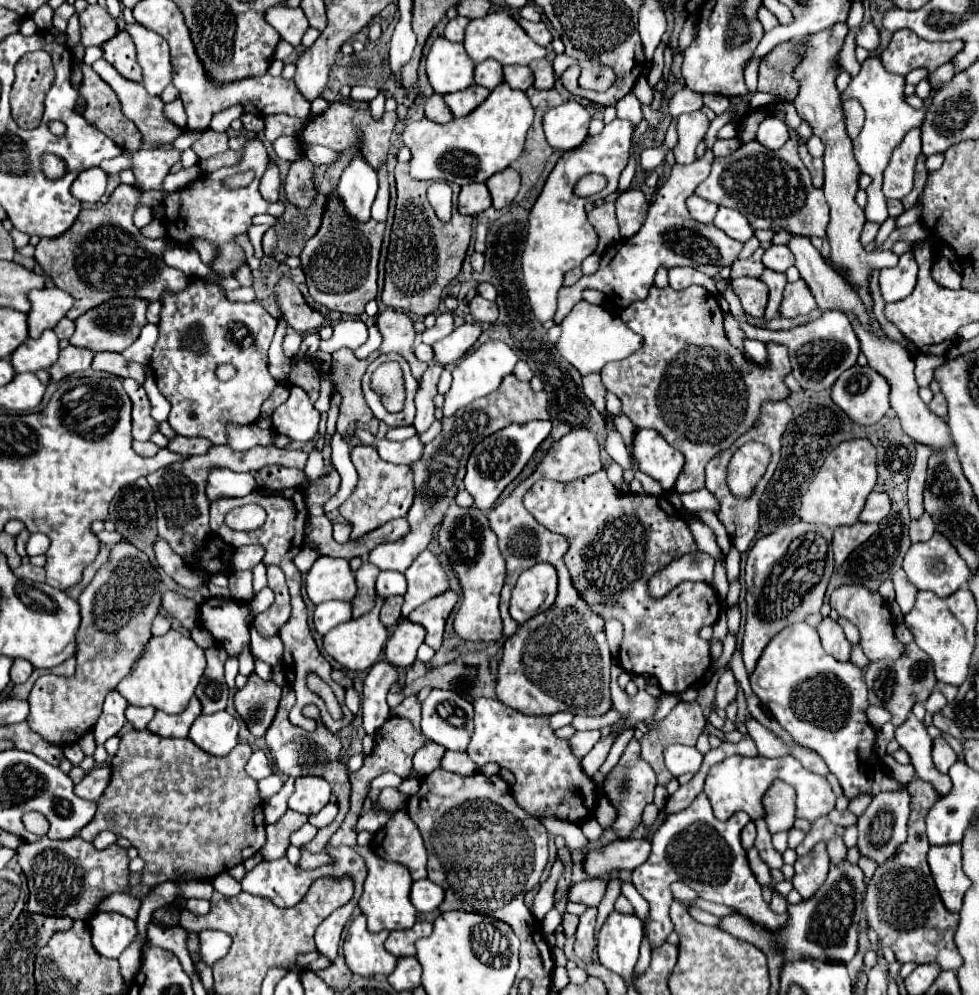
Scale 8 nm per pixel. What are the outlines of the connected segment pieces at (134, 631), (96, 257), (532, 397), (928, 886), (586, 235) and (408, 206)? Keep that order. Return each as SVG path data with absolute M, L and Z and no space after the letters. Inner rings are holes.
M117 543L111 549L107 563L95 573L93 581L81 591L79 607L81 607L81 627L77 631L77 671L73 677L39 677L29 695L31 713L27 717L27 725L39 733L45 741L55 745L71 745L79 741L79 737L93 729L101 715L101 707L105 695L115 689L115 685L131 671L135 659L145 649L151 639L151 623L153 617L159 615L161 591L159 591L159 575L151 565L149 557L133 547L131 543Z
M119 185L109 201L95 211L81 211L69 233L61 237L41 239L35 247L35 259L57 287L75 297L69 319L77 319L89 309L113 297L139 297L159 301L165 291L179 293L189 283L189 277L163 261L163 251L173 247L169 239L147 239L133 225L131 199L141 199L141 193L131 185Z
M515 375L505 377L505 381L501 381L495 393L489 393L469 403L465 409L459 409L453 417L443 417L441 433L423 447L421 461L415 461L411 465L413 483L415 483L415 499L407 513L407 521L411 527L409 533L395 543L383 543L375 547L369 553L369 561L377 565L381 571L393 569L403 573L411 565L413 557L417 557L419 553L427 549L427 545L433 539L433 531L437 529L437 525L441 525L441 517L445 517L445 509L449 509L449 505L455 503L455 495L459 487L463 485L467 457L471 455L473 447L487 435L511 423L529 423L533 420L549 420L548 397L545 397L545 391L535 393L529 381L519 381ZM443 463L449 463L449 467L445 469Z
M913 779L907 789L911 795L909 837L903 845L899 845L897 855L881 865L871 879L865 895L867 921L877 931L879 941L893 949L897 961L913 961L917 965L937 961L941 969L957 971L963 965L963 959L953 943L953 935L959 925L959 913L949 913L941 903L925 859L927 849L931 847L925 837L925 813L929 813L941 795L933 789L933 785L921 779Z
M613 119L603 127L599 135L587 137L579 147L573 151L565 151L563 157L557 161L555 169L545 181L545 187L535 201L531 213L529 213L529 231L527 231L527 245L521 257L523 263L523 275L525 275L525 287L529 295L529 305L537 321L545 323L553 319L557 309L557 293L563 287L563 275L579 267L581 261L591 255L597 249L597 233L585 221L585 203L603 199L617 191L621 171L627 165L629 159L629 147L631 147L631 135L633 135L633 123L627 119ZM587 173L601 173L607 177L607 187L593 195L593 197L577 197L573 193L575 183L587 175Z
M397 163L395 181L397 207L385 263L385 287L381 293L381 301L391 309L401 309L425 317L437 311L443 289L453 277L457 277L461 269L471 239L473 217L461 215L457 211L457 203L453 203L451 221L441 223L425 195L427 187L433 181L413 181L413 177L409 177L409 163Z

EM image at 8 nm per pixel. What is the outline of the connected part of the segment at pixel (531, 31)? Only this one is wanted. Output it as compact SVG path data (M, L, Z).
M519 19L519 25L527 31L527 35L535 41L535 43L539 43L539 45L543 45L543 47L547 47L549 43L551 43L551 33L549 33L549 29L547 29L547 25L543 23L543 21L539 21L539 23L533 23L533 21L525 21L525 19Z

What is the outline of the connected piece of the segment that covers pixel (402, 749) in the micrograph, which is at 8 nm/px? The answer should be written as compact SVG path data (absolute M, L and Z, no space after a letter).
M391 717L375 735L375 749L373 753L365 755L363 757L363 767L359 771L355 771L351 777L349 777L349 783L351 783L351 793L349 793L349 813L345 815L339 831L331 837L331 845L337 847L337 845L349 845L353 847L357 843L357 833L353 831L353 825L357 823L357 817L361 815L361 807L363 807L363 799L367 797L367 791L369 791L369 783L373 777L381 775L381 773L387 773L387 771L393 771L397 773L399 777L407 777L409 775L409 769L411 769L411 759L415 755L415 751L419 747L425 745L425 735L421 735L413 723L409 719L401 719L401 717Z

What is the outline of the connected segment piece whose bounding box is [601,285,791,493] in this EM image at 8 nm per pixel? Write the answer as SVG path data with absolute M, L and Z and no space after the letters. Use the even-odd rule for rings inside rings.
M695 285L683 291L675 291L671 287L651 287L647 299L635 301L627 309L623 309L621 319L629 325L629 329L641 333L645 343L635 355L605 365L601 371L601 379L607 391L619 397L625 415L631 417L637 427L655 429L659 435L663 435L665 441L685 455L685 467L675 483L675 491L699 491L705 485L707 461L711 461L711 457L733 445L737 437L741 437L759 423L761 403L775 403L791 395L791 391L785 385L785 377L791 373L787 349L781 343L767 343L767 365L759 365L747 359L725 339L723 311L717 299L707 289Z

